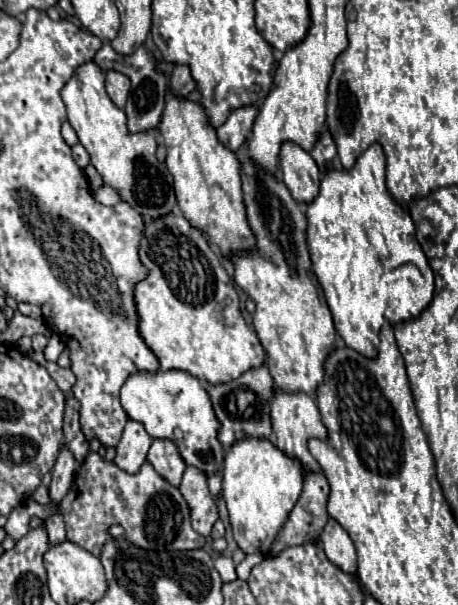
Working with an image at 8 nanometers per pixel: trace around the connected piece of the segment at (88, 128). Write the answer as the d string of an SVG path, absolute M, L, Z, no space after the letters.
M95 60L85 62L85 64L75 68L71 80L61 88L61 98L63 98L65 108L67 108L67 120L71 122L73 130L77 132L79 142L89 152L91 164L103 176L105 184L115 188L117 194L121 196L121 200L131 202L139 210L139 214L143 214L143 216L147 214L151 218L157 218L157 216L163 216L163 214L171 212L173 206L175 206L173 178L171 178L169 170L165 168L165 164L161 164L155 156L155 148L157 148L155 138L157 138L159 130L149 130L149 132L143 132L143 134L127 134L127 118L125 118L123 110L117 108L113 104L113 100L107 96L107 92L105 92L105 72L97 66Z

